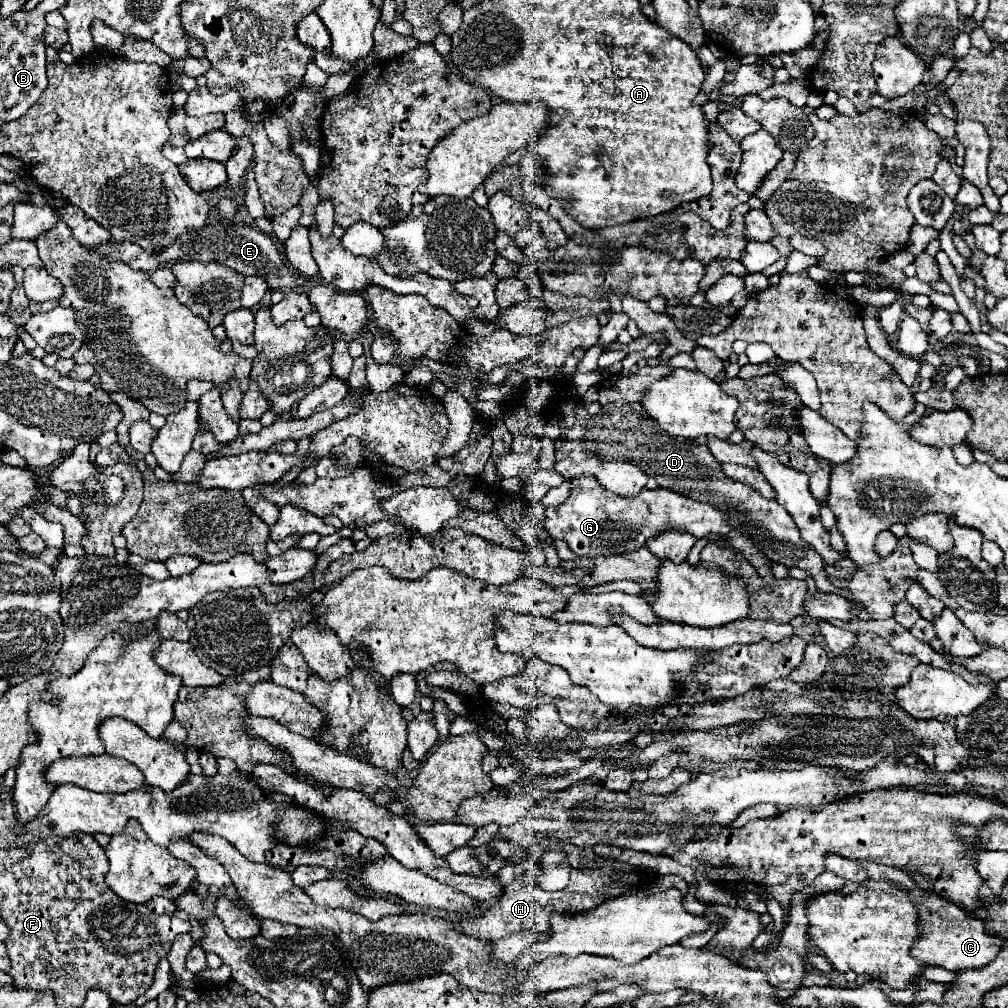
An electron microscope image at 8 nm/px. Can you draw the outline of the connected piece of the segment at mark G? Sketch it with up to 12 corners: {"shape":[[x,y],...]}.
{"shape":[[572,478],[542,524],[578,556],[632,552],[668,528],[730,546],[776,582],[728,512],[668,488],[622,498]]}

